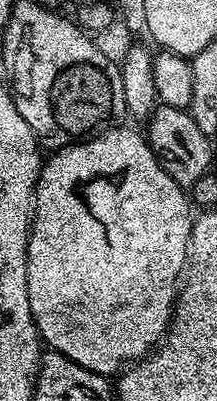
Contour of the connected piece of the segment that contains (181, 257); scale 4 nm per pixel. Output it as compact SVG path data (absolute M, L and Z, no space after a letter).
M107 129L55 150L51 154L52 158L49 161L47 158L41 164L28 234L26 283L30 295L30 311L41 342L51 352L66 355L66 359L86 367L86 371L112 375L112 372L115 374L125 363L135 363L145 355L151 354L154 347L159 346L162 338L167 334L172 320L172 310L178 296L177 285L190 261L194 212L192 213L193 206L190 204L190 197L185 186L174 183L174 179L170 179L170 175L162 168L160 160L156 158L154 151L148 145L143 132L135 133L132 129Z

